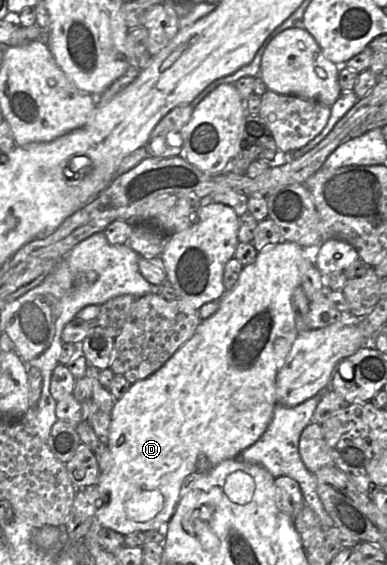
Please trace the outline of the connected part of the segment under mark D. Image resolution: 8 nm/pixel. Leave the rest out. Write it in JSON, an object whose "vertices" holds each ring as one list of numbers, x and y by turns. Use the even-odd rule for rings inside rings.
{"vertices":[[287,241,270,245,258,252,255,261,243,267,235,287,230,291,226,291,220,299,220,306,217,312,211,317,202,320,194,335,160,369,148,378,132,383,128,391,119,400,116,400,111,412,108,444,112,456,112,467,108,472,100,472,97,483,101,493,109,496,109,501,98,508,95,514,95,520,100,526,112,529,123,536,135,532,162,530,175,511,180,500,182,483,188,475,196,473,203,477,220,462,236,458,241,451,255,443,264,433,275,408,277,373,284,364,292,344,299,334,296,328,291,299,294,290,300,286,300,264,305,258,308,258,307,250,296,243]]}

